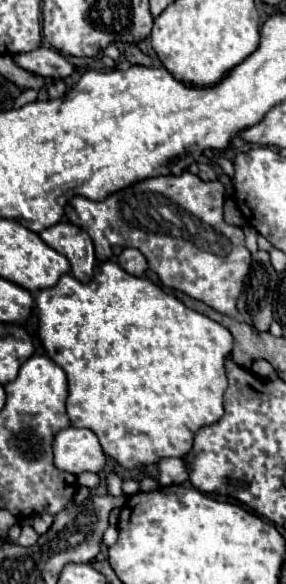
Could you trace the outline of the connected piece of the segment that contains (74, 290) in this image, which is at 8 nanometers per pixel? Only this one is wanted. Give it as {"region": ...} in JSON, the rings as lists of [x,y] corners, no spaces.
{"region":[[[103,262],[95,268],[95,274],[91,282],[83,284],[71,274],[63,274],[61,280],[53,288],[39,290],[35,294],[35,306],[39,312],[39,338],[47,352],[47,356],[65,370],[69,380],[69,396],[67,396],[67,416],[71,420],[71,426],[75,428],[89,428],[99,438],[99,444],[107,456],[117,460],[125,468],[139,468],[145,464],[157,464],[161,458],[169,456],[185,456],[193,446],[193,434],[201,426],[209,426],[217,422],[223,416],[223,392],[227,390],[227,376],[225,376],[225,356],[231,354],[233,348],[233,336],[225,326],[213,322],[211,318],[205,318],[203,314],[197,314],[195,310],[189,310],[185,304],[181,304],[175,296],[165,294],[159,286],[149,282],[147,278],[137,278],[127,274],[117,262]]]}

